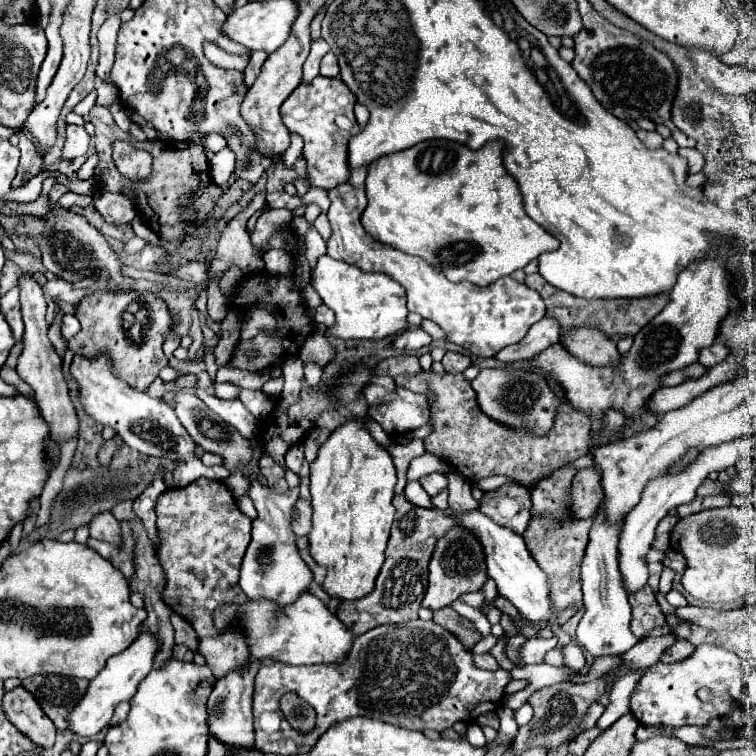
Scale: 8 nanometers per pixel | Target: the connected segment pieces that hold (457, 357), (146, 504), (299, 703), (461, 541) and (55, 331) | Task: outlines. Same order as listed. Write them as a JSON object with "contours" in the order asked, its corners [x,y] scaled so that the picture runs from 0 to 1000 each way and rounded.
{"contours":[[[[589,466],[583,479],[591,492],[612,492],[623,481],[623,474],[615,468],[607,468],[607,466]]],[[[210,619],[205,627],[202,627],[202,638],[192,646],[192,651],[179,661],[176,667],[176,677],[181,685],[189,688],[189,693],[194,696],[194,704],[197,704],[197,712],[200,717],[208,722],[208,706],[205,706],[205,664],[208,664],[208,656],[216,651],[216,646],[221,646],[216,640],[216,632],[213,632],[216,622]]],[[[380,918],[372,923],[372,942],[390,966],[406,968],[411,960],[417,960],[417,944],[411,944],[411,934],[406,934],[393,918]]],[[[602,696],[589,706],[586,714],[578,717],[573,738],[567,743],[567,775],[560,791],[560,802],[567,807],[581,807],[602,796],[610,786],[636,780],[639,770],[644,767],[644,749],[639,743],[639,728],[618,701]]],[[[70,426],[70,429],[65,431],[65,450],[67,450],[70,460],[75,463],[75,468],[83,474],[86,466],[89,466],[89,452],[86,452],[86,447],[83,447],[83,442],[81,442],[81,429]]]]}

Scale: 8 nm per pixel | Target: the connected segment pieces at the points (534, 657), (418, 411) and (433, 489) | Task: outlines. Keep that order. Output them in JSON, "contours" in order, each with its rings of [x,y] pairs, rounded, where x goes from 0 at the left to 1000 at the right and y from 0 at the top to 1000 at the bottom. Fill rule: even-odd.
{"contours":[[[[731,841],[726,845],[702,844],[697,847],[694,857],[692,857],[692,873],[694,878],[718,878],[718,870],[726,860],[737,853],[738,845]]],[[[525,516],[525,526],[488,540],[491,553],[496,553],[509,571],[517,577],[546,571],[549,566],[567,558],[567,534],[560,521],[541,521],[538,516]]],[[[581,624],[562,627],[562,630],[554,632],[554,638],[557,638],[557,643],[562,646],[562,651],[565,651],[567,656],[578,656],[578,653],[591,643],[591,632],[589,632],[586,627],[581,627]]]]}

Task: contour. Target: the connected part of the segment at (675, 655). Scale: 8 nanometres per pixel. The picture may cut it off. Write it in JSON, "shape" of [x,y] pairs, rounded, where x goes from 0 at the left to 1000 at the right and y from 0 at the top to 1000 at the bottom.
{"shape":[[[896,844],[893,852],[877,862],[874,876],[882,876],[882,878],[888,878],[888,876],[898,876],[898,873],[914,868],[917,860],[919,860],[919,854],[917,854],[911,847],[901,847],[901,844]]]}

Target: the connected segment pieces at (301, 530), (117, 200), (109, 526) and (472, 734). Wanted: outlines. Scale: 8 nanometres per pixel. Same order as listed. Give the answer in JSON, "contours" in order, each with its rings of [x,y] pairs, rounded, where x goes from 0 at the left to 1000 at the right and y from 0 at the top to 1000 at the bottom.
{"contours":[[[[406,661],[390,664],[388,701],[393,709],[406,709],[411,704],[411,664],[406,664]]],[[[128,254],[126,262],[123,262],[123,272],[128,275],[128,280],[139,291],[147,291],[149,299],[171,296],[176,291],[176,286],[179,286],[176,267],[168,259],[163,259],[163,257]]],[[[147,677],[126,680],[126,685],[120,688],[118,698],[120,698],[120,712],[157,720],[160,698],[157,698],[157,688],[152,688],[152,683]]],[[[620,958],[618,960],[618,979],[620,979],[620,984],[626,984],[626,987],[642,987],[642,974],[639,974],[639,968],[636,968],[636,960],[634,958]]]]}

